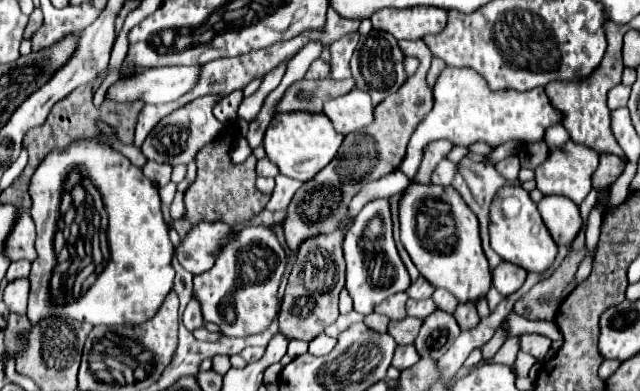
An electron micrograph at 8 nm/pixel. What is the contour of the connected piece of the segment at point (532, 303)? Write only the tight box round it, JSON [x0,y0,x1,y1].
[514,249,584,321]

